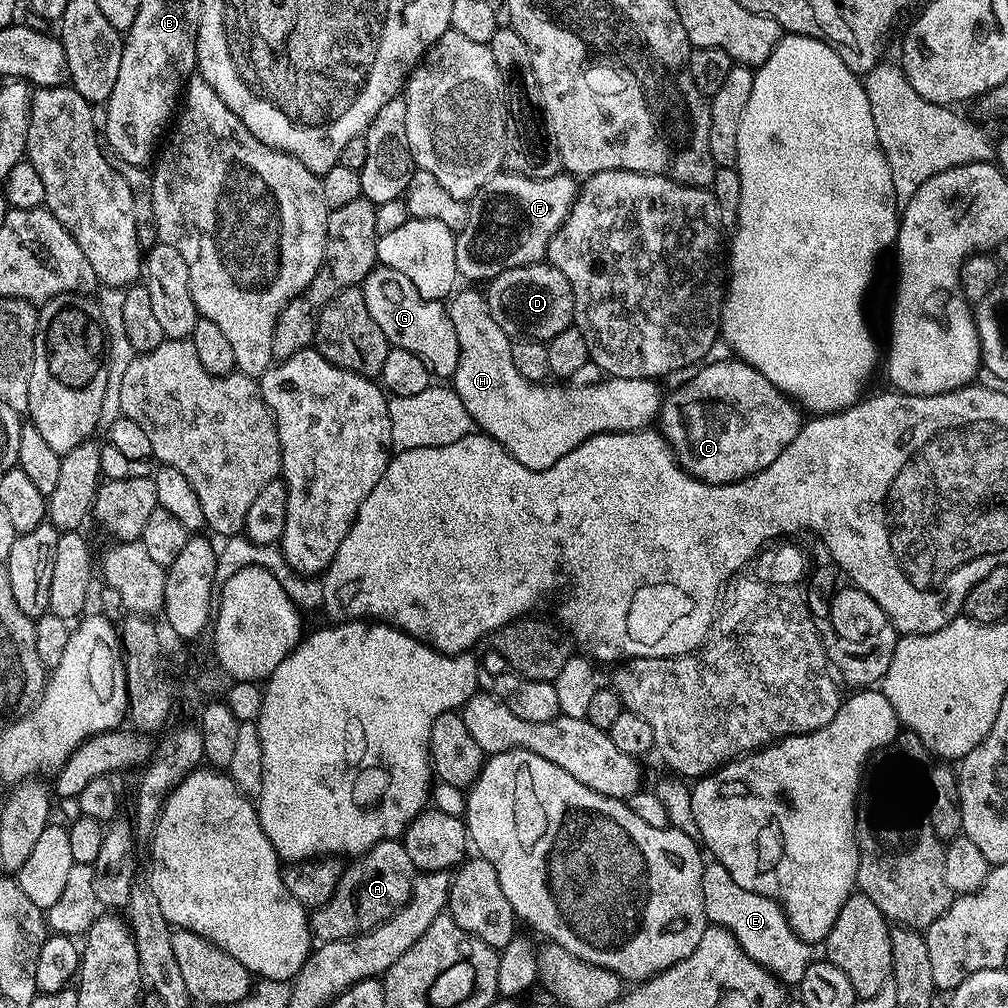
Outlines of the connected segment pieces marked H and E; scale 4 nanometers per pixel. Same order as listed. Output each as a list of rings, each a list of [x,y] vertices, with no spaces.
[[[459,292],[447,305],[460,347],[451,387],[462,398],[473,425],[498,441],[522,466],[549,468],[598,432],[639,432],[659,417],[662,394],[655,379],[613,376],[605,379],[605,384],[543,392],[539,383],[518,374],[512,357],[513,341],[492,317],[485,293]]]
[[[713,860],[704,868],[703,898],[709,923],[731,933],[747,956],[771,972],[781,983],[799,985],[814,955],[810,950],[811,945],[790,926],[780,904],[764,895],[743,889],[721,863]]]

